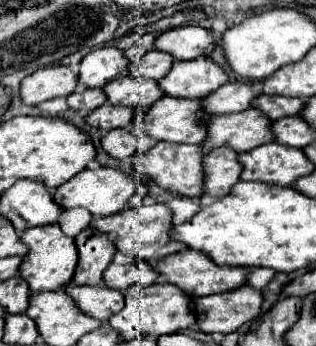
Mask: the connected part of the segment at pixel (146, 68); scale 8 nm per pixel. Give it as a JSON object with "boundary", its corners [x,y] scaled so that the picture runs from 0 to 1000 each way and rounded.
{"boundary":[[[462,147],[411,176],[411,217],[462,223],[462,228],[513,228],[551,171],[513,147]]]}

